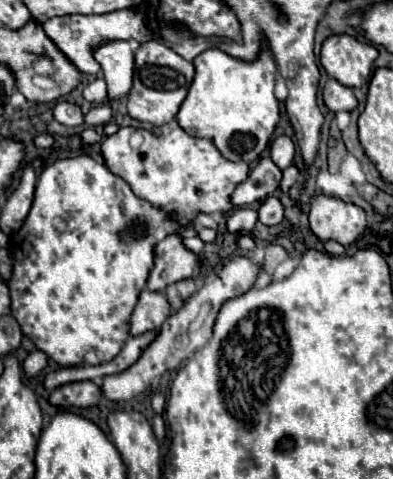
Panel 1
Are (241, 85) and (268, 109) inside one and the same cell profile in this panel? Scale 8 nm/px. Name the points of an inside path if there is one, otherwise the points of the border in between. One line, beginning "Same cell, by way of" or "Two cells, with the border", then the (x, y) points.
Same cell, by way of (241, 98)

